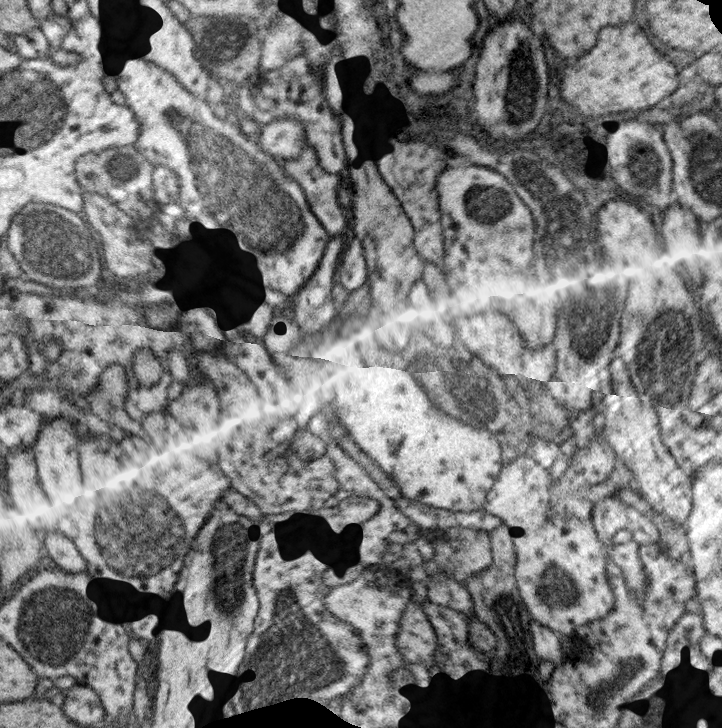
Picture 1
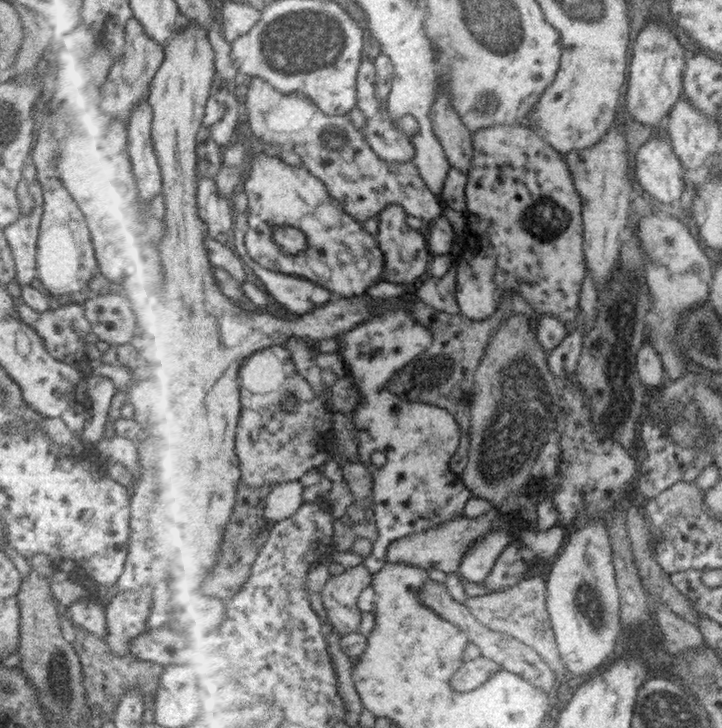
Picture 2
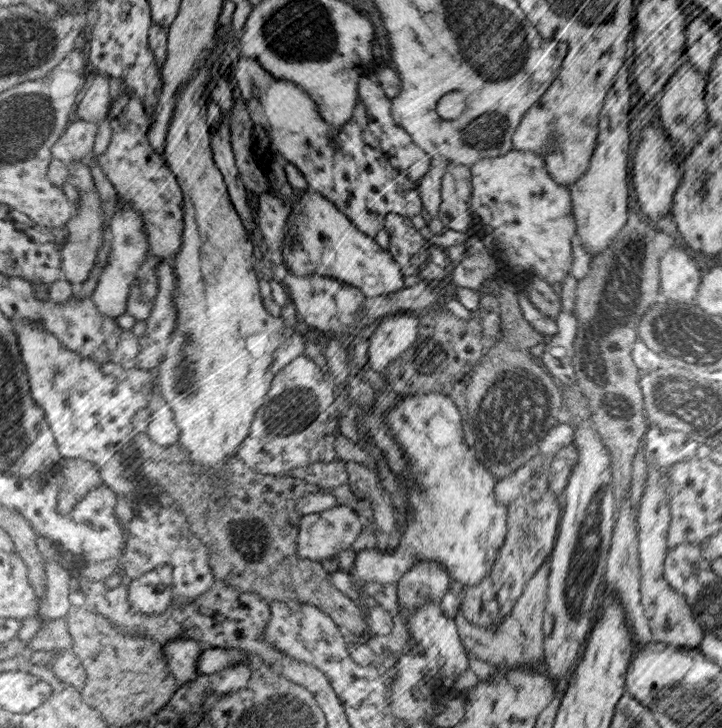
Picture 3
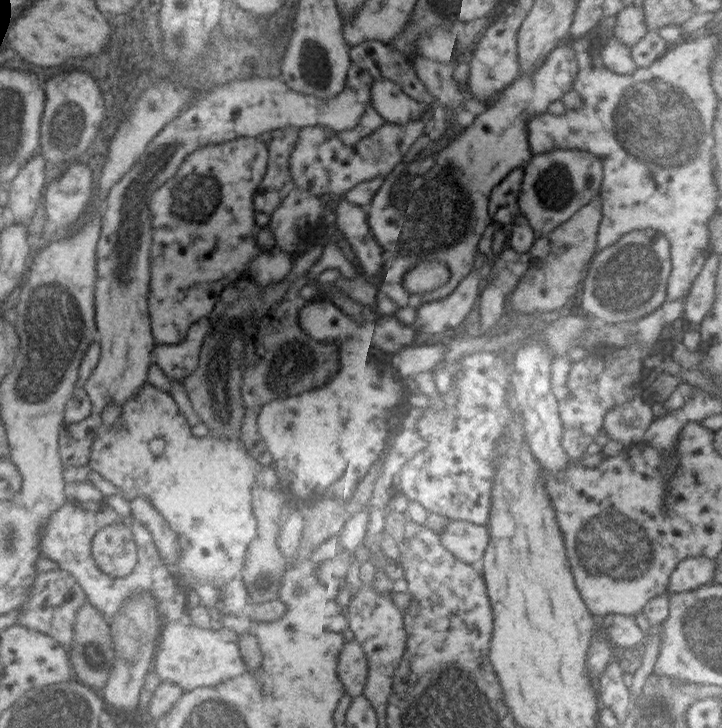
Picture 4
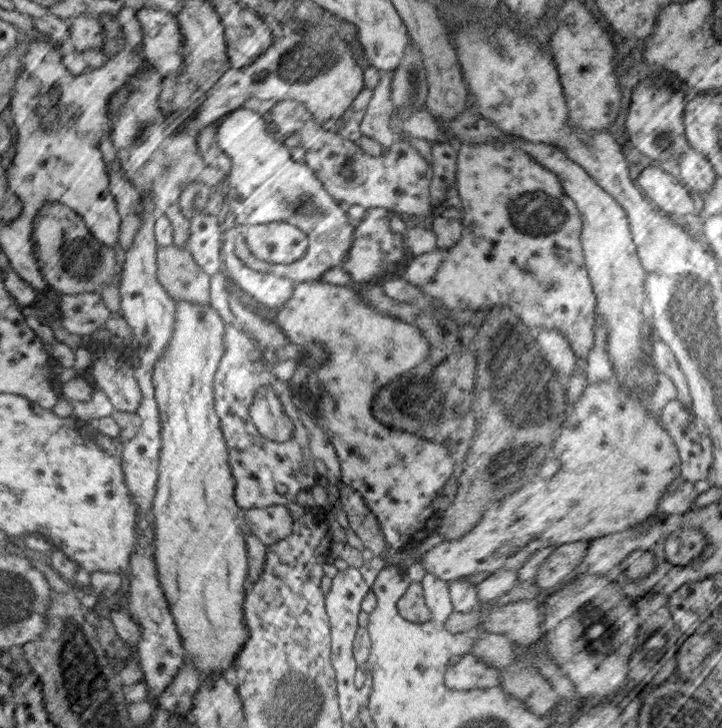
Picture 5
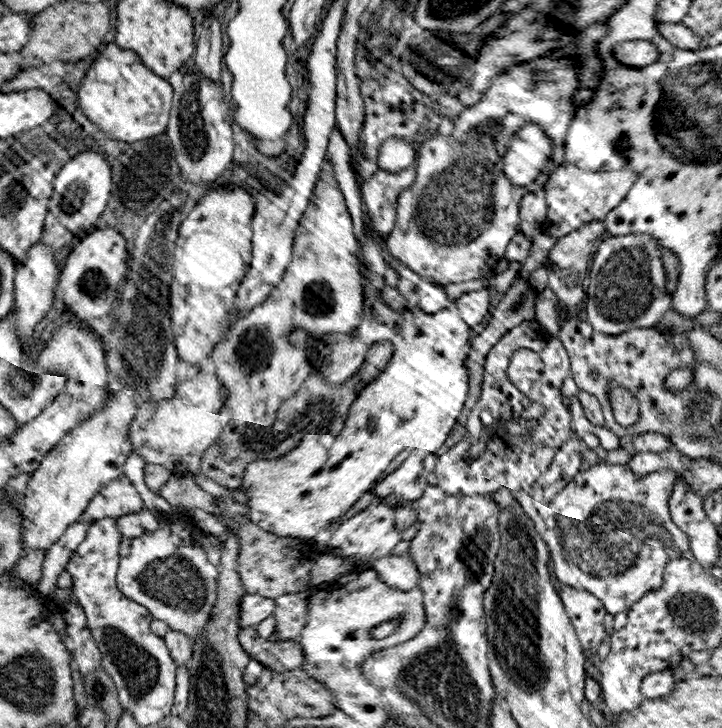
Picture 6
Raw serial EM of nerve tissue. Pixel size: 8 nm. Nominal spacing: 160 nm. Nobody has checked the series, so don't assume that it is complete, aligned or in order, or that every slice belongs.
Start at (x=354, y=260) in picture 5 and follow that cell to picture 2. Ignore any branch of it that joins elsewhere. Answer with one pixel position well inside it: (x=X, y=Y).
(x=407, y=252)

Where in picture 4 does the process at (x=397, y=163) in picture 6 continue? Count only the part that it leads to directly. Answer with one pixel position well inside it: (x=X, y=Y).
(x=395, y=107)

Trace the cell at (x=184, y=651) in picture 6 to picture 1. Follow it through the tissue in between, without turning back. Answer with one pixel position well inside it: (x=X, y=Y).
(x=547, y=645)

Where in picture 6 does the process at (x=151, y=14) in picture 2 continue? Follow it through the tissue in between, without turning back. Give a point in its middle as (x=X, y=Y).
(x=453, y=229)

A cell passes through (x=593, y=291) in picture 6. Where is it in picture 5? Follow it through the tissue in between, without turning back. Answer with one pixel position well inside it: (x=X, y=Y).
(x=66, y=249)

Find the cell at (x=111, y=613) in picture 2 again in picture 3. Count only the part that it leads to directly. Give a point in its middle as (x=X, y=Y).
(x=150, y=594)

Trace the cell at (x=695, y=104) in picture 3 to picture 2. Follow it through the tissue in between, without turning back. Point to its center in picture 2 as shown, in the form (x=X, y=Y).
(x=692, y=134)

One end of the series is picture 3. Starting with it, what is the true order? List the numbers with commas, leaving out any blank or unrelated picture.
3, 2, 5, 4, 1, 6

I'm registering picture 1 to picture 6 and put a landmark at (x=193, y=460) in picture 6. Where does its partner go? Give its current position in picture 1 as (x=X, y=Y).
(x=540, y=435)

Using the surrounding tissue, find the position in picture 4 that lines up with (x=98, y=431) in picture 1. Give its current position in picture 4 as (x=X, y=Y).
(x=629, y=444)

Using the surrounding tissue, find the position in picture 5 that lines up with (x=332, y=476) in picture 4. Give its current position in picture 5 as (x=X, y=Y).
(x=380, y=513)

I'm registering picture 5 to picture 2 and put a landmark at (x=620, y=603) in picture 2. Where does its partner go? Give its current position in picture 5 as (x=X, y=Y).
(x=641, y=604)

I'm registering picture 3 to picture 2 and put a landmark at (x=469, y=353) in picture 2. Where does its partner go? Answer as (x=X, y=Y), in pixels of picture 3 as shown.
(x=458, y=339)

